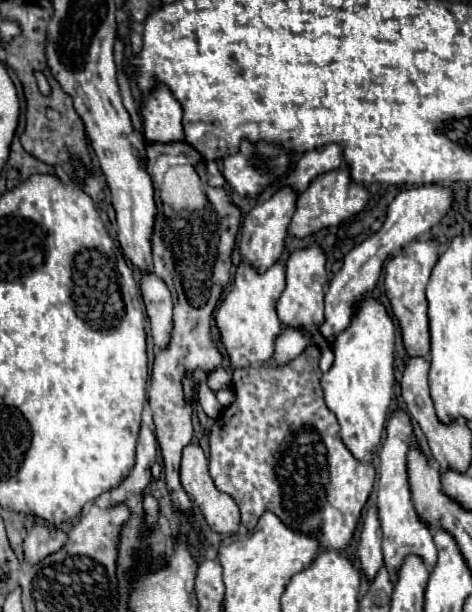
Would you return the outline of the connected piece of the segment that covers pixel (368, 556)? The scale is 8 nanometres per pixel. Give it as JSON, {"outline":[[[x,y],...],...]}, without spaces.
{"outline":[[[376,507],[368,509],[364,517],[364,529],[360,535],[360,545],[358,545],[358,559],[360,559],[360,569],[368,577],[368,581],[374,581],[378,571],[382,569],[382,531],[380,531],[380,521],[376,515]]]}

